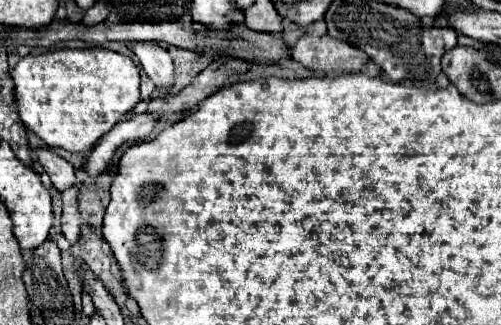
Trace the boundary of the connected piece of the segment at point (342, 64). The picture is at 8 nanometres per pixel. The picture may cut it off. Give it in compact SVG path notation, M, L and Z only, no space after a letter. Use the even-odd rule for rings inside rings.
M329 35L299 37L295 47L291 49L291 57L303 67L325 75L341 71L359 71L369 61L367 55L357 47L351 47L349 43L343 43Z

